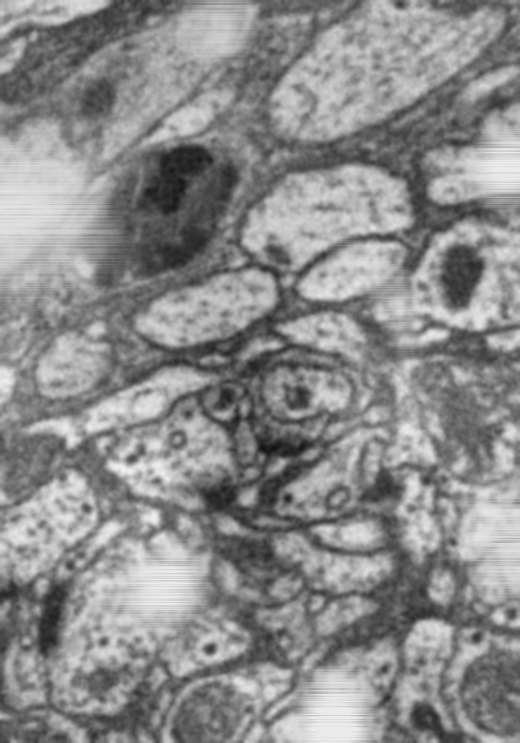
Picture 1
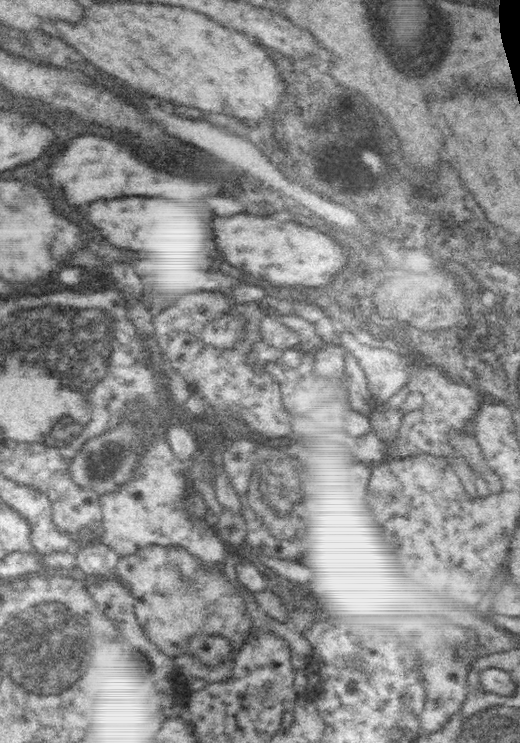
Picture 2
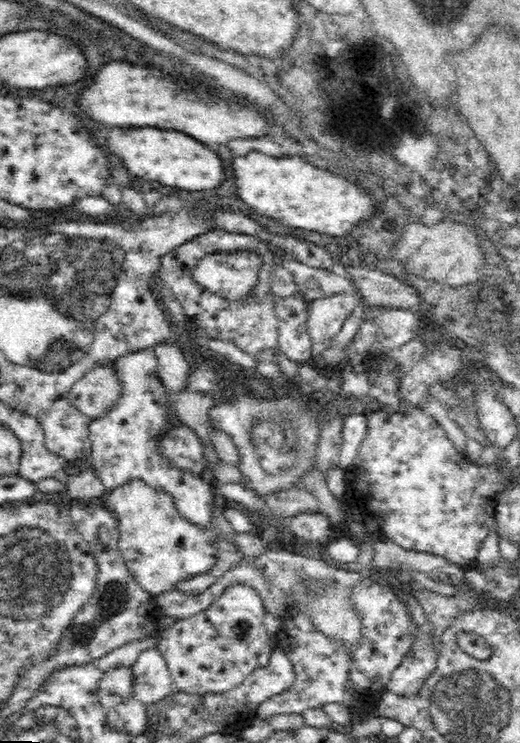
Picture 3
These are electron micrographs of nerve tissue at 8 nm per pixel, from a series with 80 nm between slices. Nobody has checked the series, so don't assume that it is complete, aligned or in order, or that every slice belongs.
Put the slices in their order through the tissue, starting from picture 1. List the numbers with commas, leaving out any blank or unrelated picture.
1, 3, 2

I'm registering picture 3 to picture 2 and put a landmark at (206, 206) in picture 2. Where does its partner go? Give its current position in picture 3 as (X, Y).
(221, 146)

